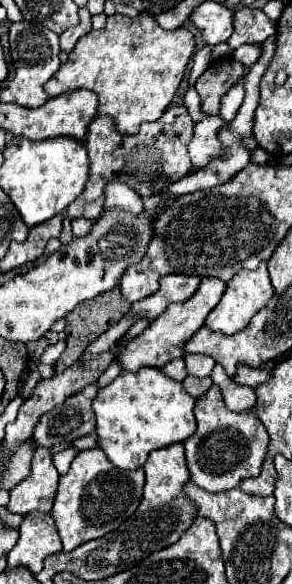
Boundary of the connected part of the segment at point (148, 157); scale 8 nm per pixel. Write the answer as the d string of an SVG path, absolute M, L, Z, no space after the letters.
M173 106L167 110L163 118L141 124L139 134L135 136L119 134L111 118L101 118L101 116L93 118L87 126L87 138L85 138L85 146L89 154L89 180L83 194L79 194L79 198L75 198L71 206L67 206L67 216L95 218L95 214L103 210L103 200L105 200L103 188L107 182L113 182L113 180L125 182L135 192L141 192L141 196L149 196L157 180L171 178L175 182L183 178L191 168L191 162L187 156L187 144L193 136L193 126L195 124L185 106Z

